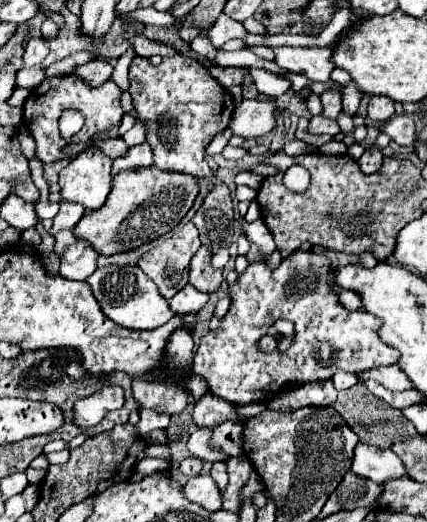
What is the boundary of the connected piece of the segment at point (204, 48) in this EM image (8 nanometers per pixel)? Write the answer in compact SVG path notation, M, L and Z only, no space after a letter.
M199 30L199 36L191 42L191 50L207 56L215 64L215 46L211 46L211 42L207 40L207 30Z

